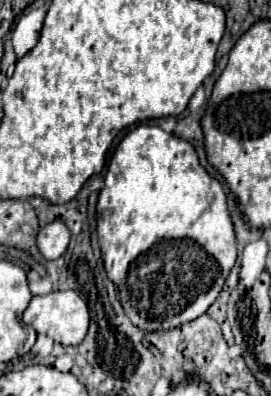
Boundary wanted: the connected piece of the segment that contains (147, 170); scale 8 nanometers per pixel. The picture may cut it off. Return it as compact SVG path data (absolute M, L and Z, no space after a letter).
M139 125L133 131L129 131L123 137L123 141L117 145L117 149L109 161L109 169L105 175L105 187L101 189L99 199L97 199L97 237L99 237L99 247L103 253L103 265L105 265L107 277L117 287L117 297L121 301L121 307L123 307L125 315L131 319L131 323L145 333L153 333L153 331L161 331L161 329L173 329L173 327L179 327L179 325L189 323L189 321L197 319L199 315L203 315L213 305L217 295L221 293L225 279L227 279L227 275L229 275L229 271L237 259L235 231L233 231L233 223L231 223L231 217L227 211L227 197L225 197L221 183L217 179L213 179L199 165L195 147L189 141L183 141L171 133L165 133L157 125Z

